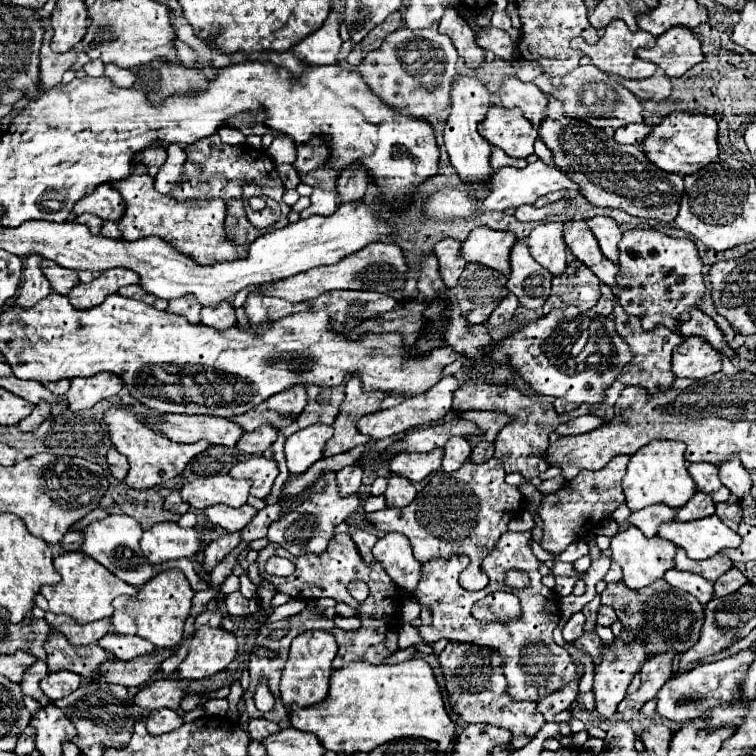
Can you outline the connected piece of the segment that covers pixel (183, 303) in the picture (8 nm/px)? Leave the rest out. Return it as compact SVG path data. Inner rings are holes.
M185 295L185 297L179 297L179 299L171 299L167 311L187 317L191 323L199 323L201 321L201 303L193 295Z

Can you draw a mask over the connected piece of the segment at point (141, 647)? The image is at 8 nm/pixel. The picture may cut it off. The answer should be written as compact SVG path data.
M109 633L109 635L101 637L99 645L103 649L111 651L117 659L123 659L123 661L131 661L139 655L153 653L153 649L155 649L145 639L139 639L139 637L133 637L133 635L119 635L119 633Z

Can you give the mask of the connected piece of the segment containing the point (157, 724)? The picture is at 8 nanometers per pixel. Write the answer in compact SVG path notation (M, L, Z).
M157 709L149 713L145 725L151 735L161 735L161 733L173 731L179 725L183 725L183 719L173 709Z

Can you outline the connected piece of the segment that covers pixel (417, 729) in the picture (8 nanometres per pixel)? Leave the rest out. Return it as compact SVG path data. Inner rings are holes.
M417 657L397 665L371 665L367 661L347 663L341 669L333 671L333 681L329 685L329 695L325 701L311 707L289 707L289 721L291 727L299 731L315 733L325 749L345 755L353 755L357 751L373 751L375 747L399 737L423 737L429 741L437 741L438 751L445 753L453 743L457 731L455 723L445 711L443 697L431 667L427 665L427 661Z

